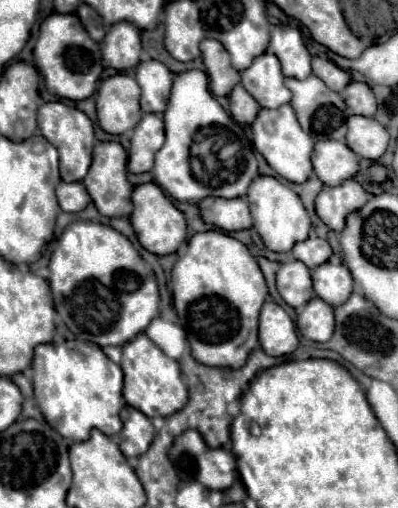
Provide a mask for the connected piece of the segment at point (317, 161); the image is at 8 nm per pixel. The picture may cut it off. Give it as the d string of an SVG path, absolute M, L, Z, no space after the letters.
M341 140L317 142L311 162L317 178L327 186L339 186L359 170L359 156Z

